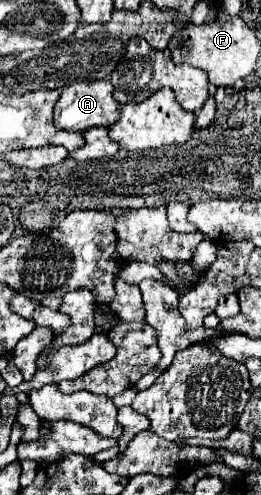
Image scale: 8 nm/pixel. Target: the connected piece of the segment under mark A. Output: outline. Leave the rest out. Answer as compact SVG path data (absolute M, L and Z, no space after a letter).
M94 81L94 83L70 83L62 89L60 99L54 109L54 125L62 131L78 131L84 133L90 127L110 127L118 121L118 103L112 97L110 81Z

